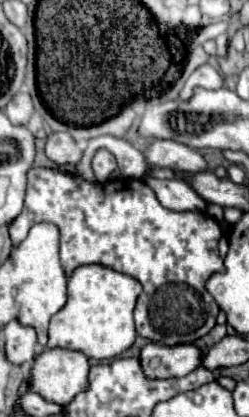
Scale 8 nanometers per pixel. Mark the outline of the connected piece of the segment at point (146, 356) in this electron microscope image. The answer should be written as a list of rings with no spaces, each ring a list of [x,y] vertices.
[[[148,343],[140,353],[144,373],[150,379],[184,377],[202,363],[202,357],[204,351],[194,343],[190,345]]]

